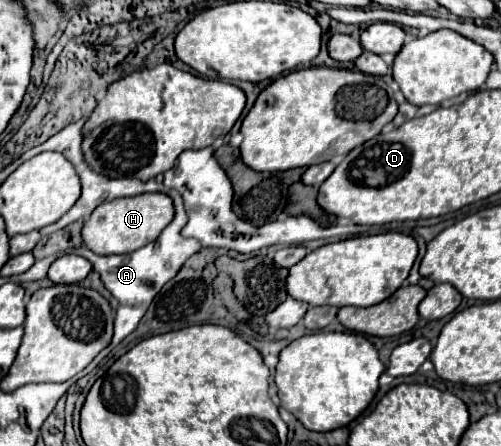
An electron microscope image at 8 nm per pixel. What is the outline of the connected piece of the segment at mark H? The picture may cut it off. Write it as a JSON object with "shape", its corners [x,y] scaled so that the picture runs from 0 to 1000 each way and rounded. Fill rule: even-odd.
{"shape":[[[285,433],[269,442],[242,442],[214,451],[182,478],[162,513],[166,545],[194,572],[230,572],[230,567],[265,567],[277,554],[289,554],[297,540],[309,540],[313,527],[345,491],[345,451],[329,433]]]}

